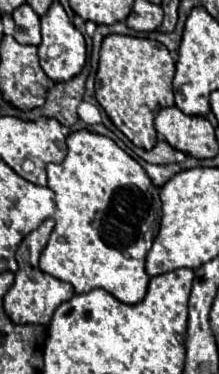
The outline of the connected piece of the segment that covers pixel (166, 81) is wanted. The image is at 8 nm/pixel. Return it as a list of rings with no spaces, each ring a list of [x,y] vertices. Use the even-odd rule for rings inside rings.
[[[110,34],[102,40],[100,64],[96,72],[96,100],[110,116],[114,126],[144,150],[152,150],[156,144],[156,114],[162,108],[174,106],[172,78],[174,58],[164,44],[124,34]]]

